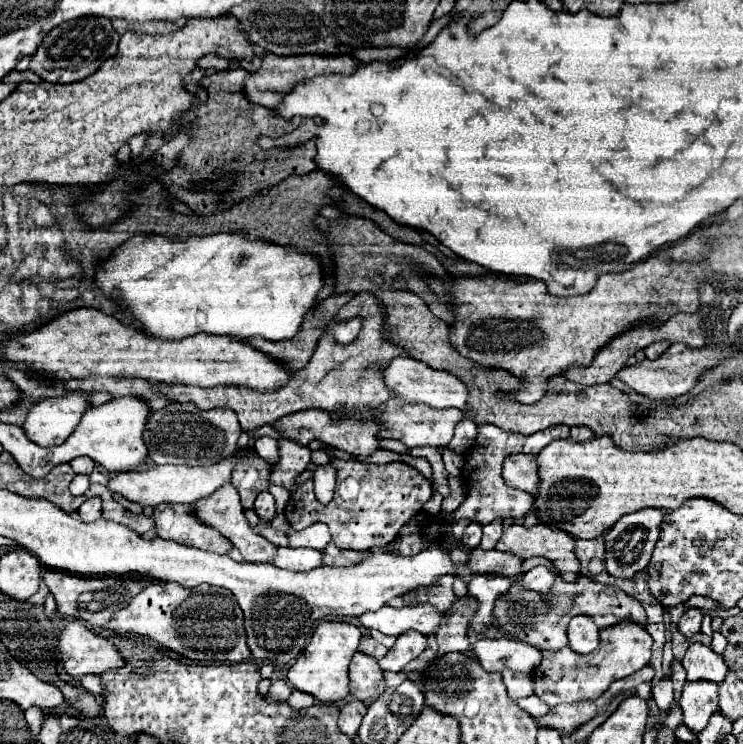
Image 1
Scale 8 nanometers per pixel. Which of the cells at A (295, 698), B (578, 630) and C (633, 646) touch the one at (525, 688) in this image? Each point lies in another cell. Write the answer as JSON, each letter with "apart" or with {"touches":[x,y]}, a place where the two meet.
{"A":"apart","B":"apart","C":{"touches":[534,683]}}

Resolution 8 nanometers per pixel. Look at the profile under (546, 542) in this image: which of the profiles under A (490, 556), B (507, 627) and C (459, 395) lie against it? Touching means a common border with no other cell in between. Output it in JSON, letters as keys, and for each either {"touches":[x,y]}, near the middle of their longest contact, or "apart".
{"A":{"touches":[511,551]},"B":{"touches":[566,579]},"C":"apart"}

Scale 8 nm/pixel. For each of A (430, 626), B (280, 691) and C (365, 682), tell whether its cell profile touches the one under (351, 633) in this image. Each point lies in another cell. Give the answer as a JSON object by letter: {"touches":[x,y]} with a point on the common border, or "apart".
{"A":{"touches":[358,625]},"B":{"touches":[289,684]},"C":{"touches":[348,671]}}

